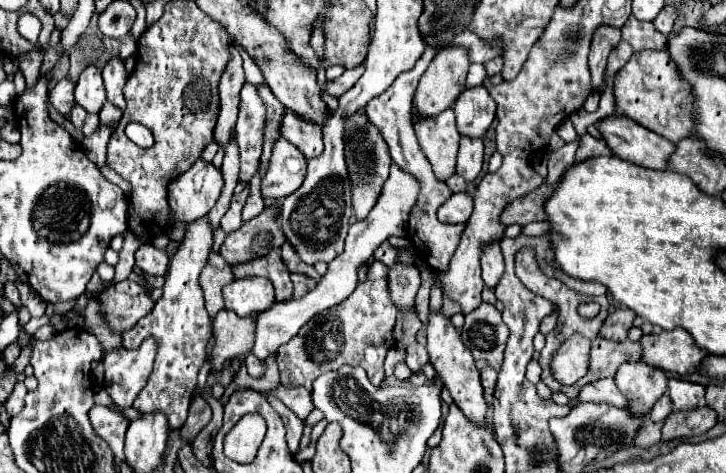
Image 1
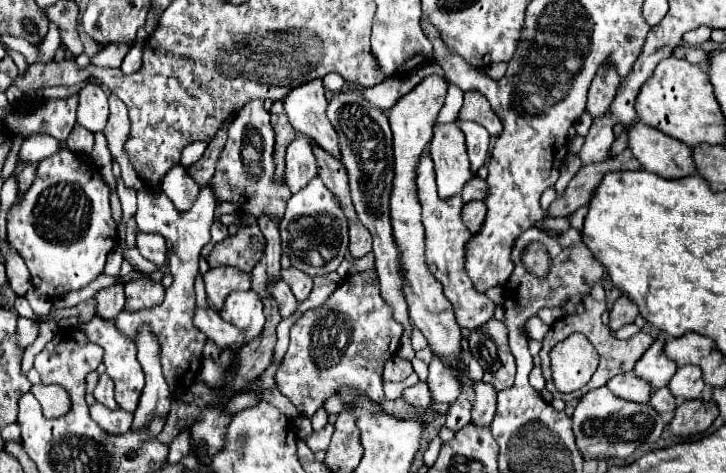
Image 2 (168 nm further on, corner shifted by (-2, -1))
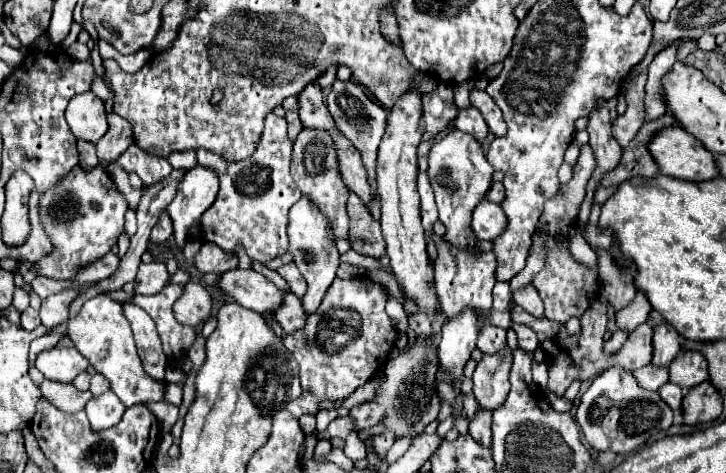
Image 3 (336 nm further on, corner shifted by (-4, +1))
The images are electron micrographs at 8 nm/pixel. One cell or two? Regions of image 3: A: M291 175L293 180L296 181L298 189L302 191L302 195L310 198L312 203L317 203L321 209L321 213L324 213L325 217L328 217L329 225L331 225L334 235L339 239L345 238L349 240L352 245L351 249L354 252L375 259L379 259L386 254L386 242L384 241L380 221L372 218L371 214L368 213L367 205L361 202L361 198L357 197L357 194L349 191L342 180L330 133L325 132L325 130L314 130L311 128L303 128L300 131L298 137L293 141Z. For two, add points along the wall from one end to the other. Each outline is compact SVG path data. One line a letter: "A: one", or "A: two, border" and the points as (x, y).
A: two, border (349, 191), (345, 203), (345, 210), (348, 216), (347, 239)

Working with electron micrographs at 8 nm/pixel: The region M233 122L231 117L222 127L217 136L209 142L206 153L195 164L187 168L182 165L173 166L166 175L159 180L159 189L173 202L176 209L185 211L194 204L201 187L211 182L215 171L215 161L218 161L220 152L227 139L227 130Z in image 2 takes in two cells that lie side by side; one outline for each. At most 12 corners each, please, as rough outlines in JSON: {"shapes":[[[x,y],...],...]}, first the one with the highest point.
{"shapes":[[[233,117],[209,142],[206,153],[195,164],[185,168],[198,186],[211,182],[215,161],[227,139]],[[182,165],[159,180],[159,189],[185,211],[194,204],[201,186]]]}

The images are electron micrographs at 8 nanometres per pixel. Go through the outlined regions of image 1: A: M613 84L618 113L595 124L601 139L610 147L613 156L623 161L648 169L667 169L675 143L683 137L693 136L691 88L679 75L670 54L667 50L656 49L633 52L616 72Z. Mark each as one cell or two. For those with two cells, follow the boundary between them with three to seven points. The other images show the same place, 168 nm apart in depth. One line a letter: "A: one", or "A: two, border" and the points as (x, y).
A: two, border (618, 113), (635, 120), (674, 143)

